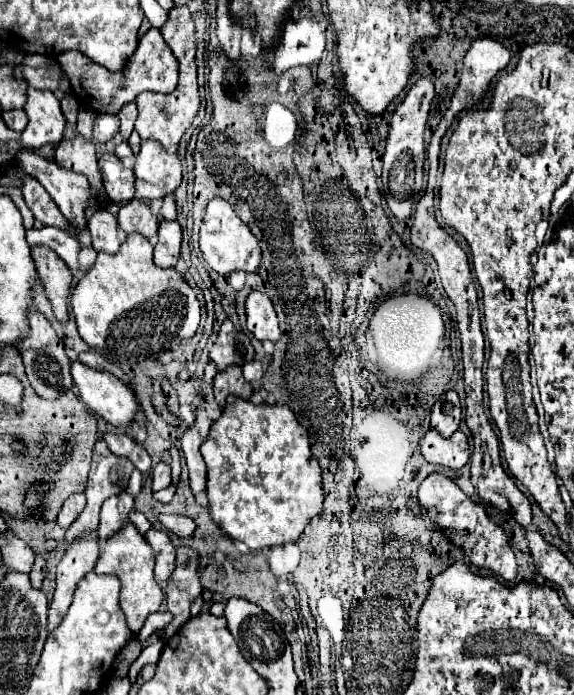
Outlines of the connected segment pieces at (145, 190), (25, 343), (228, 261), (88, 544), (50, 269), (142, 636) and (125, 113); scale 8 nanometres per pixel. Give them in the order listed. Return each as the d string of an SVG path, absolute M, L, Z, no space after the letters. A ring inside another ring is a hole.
M142 140L140 154L134 164L136 196L142 200L164 198L182 182L182 164L178 154L168 152L156 140Z
M30 310L28 314L30 320L30 328L32 334L28 338L24 338L20 342L20 352L22 352L22 360L26 366L26 376L28 382L32 384L34 392L40 394L40 398L58 398L60 394L64 394L66 390L72 388L72 376L70 376L70 360L64 352L64 344L58 338L58 334L54 332L54 328L50 326L50 322L36 310Z
M216 198L216 200L208 202L208 206L206 206L206 214L204 214L204 220L200 226L200 250L202 250L202 256L208 262L208 266L222 276L228 276L230 272L236 272L236 270L254 272L262 260L262 250L260 250L256 236L234 214L234 208L222 198Z
M96 534L80 538L66 548L58 568L56 568L56 590L54 600L48 610L48 632L56 630L56 624L62 622L62 616L68 612L76 584L88 574L98 560L98 538Z
M34 246L32 258L38 268L40 282L46 288L46 294L52 302L52 310L56 318L66 324L68 322L68 296L72 286L72 274L66 266L66 262L54 252L48 250L48 246Z
M156 612L151 614L146 619L144 626L138 633L138 639L140 642L144 642L148 639L148 637L158 631L163 629L166 625L168 625L173 619L173 616L170 612Z
M130 102L126 106L122 106L122 110L118 112L120 116L120 134L124 140L130 138L132 130L134 130L134 122L136 122L136 116L138 116L138 110L136 110L136 104Z

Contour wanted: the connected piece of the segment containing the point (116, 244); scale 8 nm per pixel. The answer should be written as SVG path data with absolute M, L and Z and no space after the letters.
M98 210L88 220L88 230L92 234L92 246L98 252L116 254L120 248L120 234L118 234L118 222L114 214L108 210Z

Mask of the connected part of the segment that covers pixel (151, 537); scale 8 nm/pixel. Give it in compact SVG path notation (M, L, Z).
M150 528L144 534L144 538L146 538L146 542L150 542L150 546L154 550L154 558L156 558L154 572L156 572L158 582L168 580L174 566L176 566L176 548L174 548L172 540L164 532L160 532L156 528Z

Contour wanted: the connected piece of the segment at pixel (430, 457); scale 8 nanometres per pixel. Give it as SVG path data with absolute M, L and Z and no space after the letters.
M428 430L420 440L420 452L430 464L440 464L452 470L462 468L468 458L468 438L460 430L454 432L450 438L440 438L436 430Z

